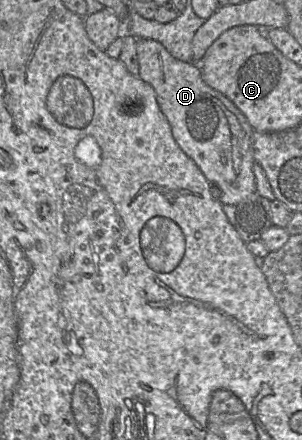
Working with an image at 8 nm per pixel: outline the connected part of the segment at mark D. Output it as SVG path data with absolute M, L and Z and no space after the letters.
M136 39L138 76L153 87L176 143L212 185L212 196L222 204L235 206L246 200L256 192L256 185L251 146L253 129L244 114L225 95L205 83L198 63L174 58L156 40Z

